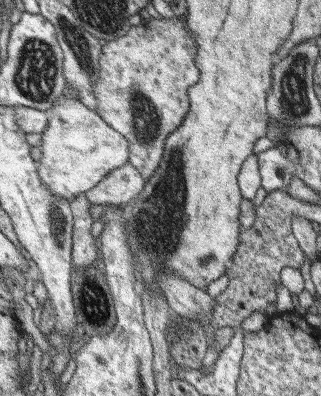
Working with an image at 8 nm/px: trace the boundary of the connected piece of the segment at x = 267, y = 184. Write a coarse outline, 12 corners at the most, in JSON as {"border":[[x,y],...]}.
{"border":[[275,145],[256,156],[266,192],[293,183],[295,167]]}

